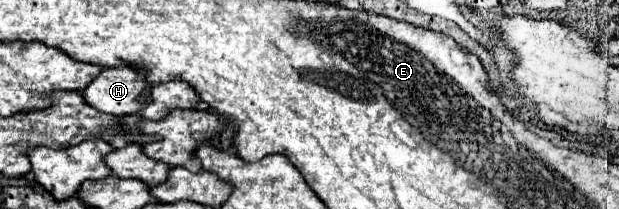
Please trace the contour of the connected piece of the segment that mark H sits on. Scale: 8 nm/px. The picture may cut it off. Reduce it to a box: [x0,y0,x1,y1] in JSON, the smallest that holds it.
[82,67,150,115]

